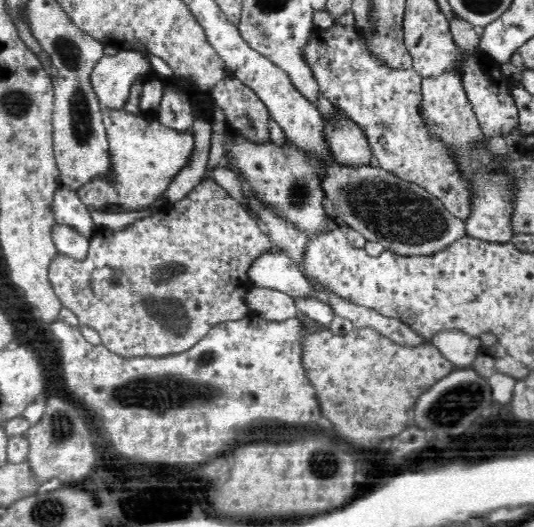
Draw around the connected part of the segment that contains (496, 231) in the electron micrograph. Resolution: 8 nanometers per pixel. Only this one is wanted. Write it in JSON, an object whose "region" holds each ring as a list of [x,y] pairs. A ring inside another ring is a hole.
{"region":[[[447,71],[443,75],[422,78],[422,99],[418,105],[419,113],[425,118],[426,131],[439,138],[449,148],[462,175],[471,180],[471,213],[465,219],[466,235],[478,240],[507,244],[513,241],[515,231],[511,227],[511,212],[514,206],[512,177],[503,172],[495,172],[494,155],[484,148],[484,133],[474,114],[472,105],[462,87],[460,75]]]}

